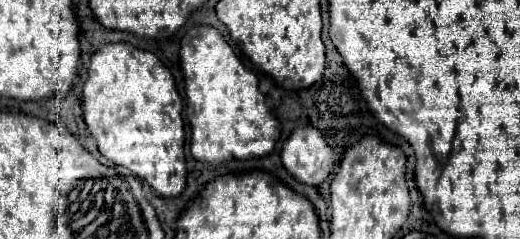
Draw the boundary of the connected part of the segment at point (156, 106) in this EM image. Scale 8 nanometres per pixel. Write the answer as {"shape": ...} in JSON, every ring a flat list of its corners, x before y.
{"shape":[[106,44,92,54,90,76,84,84,84,122,94,136,98,150,112,164,128,168,136,178,150,184,162,198,178,198,186,188,186,158,184,158,184,122,182,98,174,86,170,70,152,54,130,44]]}

